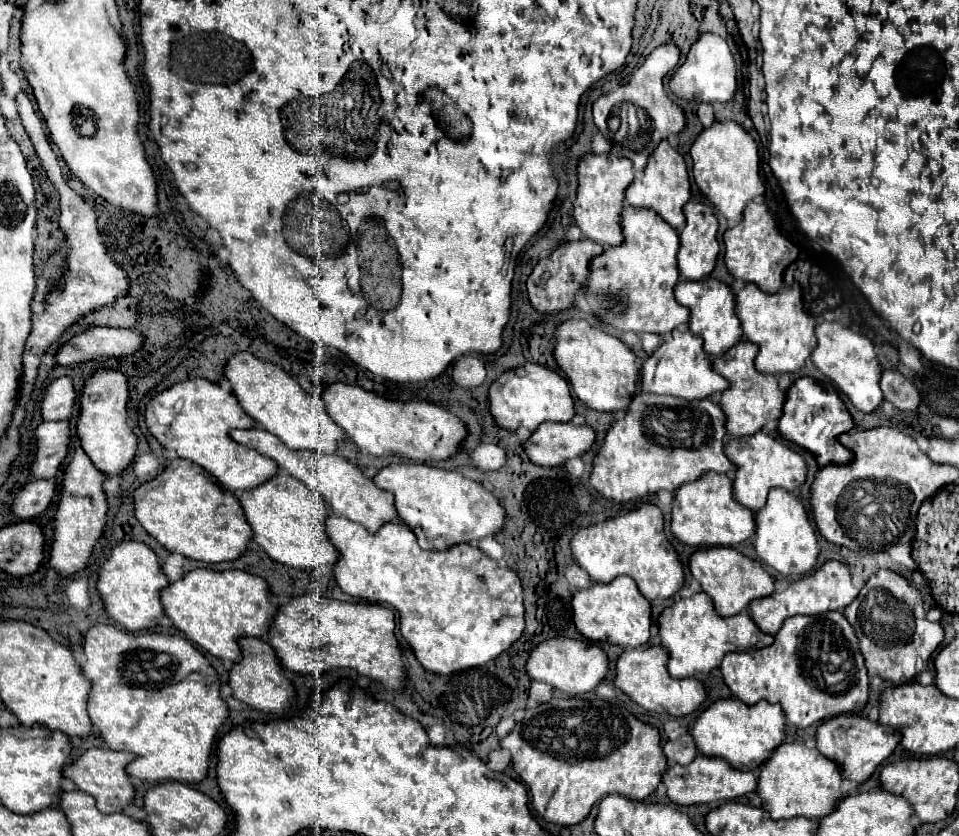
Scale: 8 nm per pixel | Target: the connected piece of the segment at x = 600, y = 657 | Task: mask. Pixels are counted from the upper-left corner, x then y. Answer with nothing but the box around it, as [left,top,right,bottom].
[527,637,609,695]

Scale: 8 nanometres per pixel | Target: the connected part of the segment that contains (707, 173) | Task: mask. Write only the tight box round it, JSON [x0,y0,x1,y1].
[691,121,765,223]

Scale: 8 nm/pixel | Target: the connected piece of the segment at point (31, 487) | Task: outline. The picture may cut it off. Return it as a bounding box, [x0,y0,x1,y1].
[13,479,55,519]

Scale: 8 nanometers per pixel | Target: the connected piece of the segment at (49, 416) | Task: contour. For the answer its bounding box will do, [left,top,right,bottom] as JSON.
[41,377,77,421]

